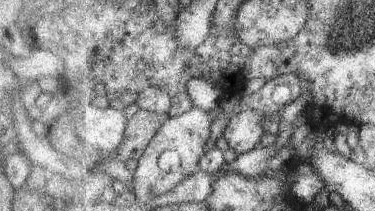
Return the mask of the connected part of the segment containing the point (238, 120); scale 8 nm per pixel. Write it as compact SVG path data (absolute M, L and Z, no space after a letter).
M246 109L242 114L234 117L225 130L230 147L233 147L239 155L256 150L266 131L265 123L268 121L266 114L260 111Z

